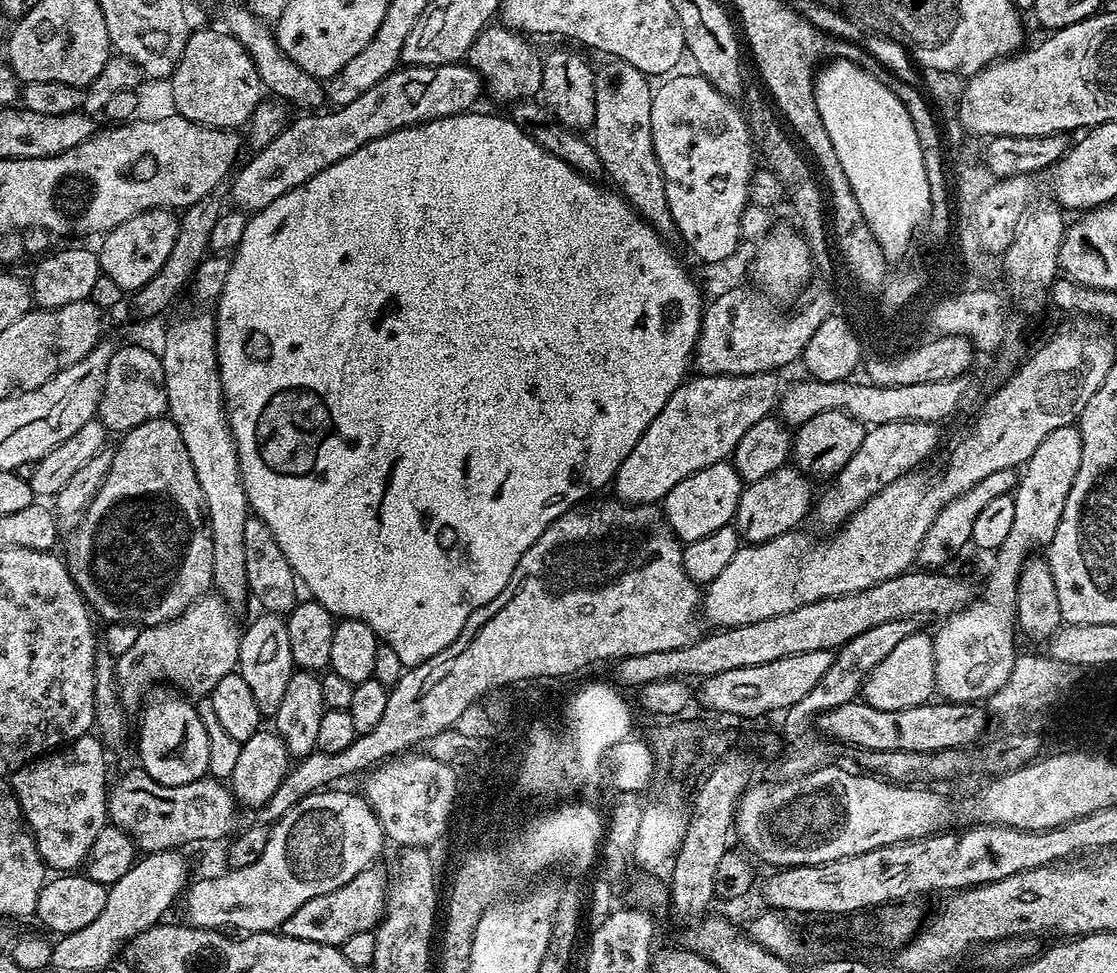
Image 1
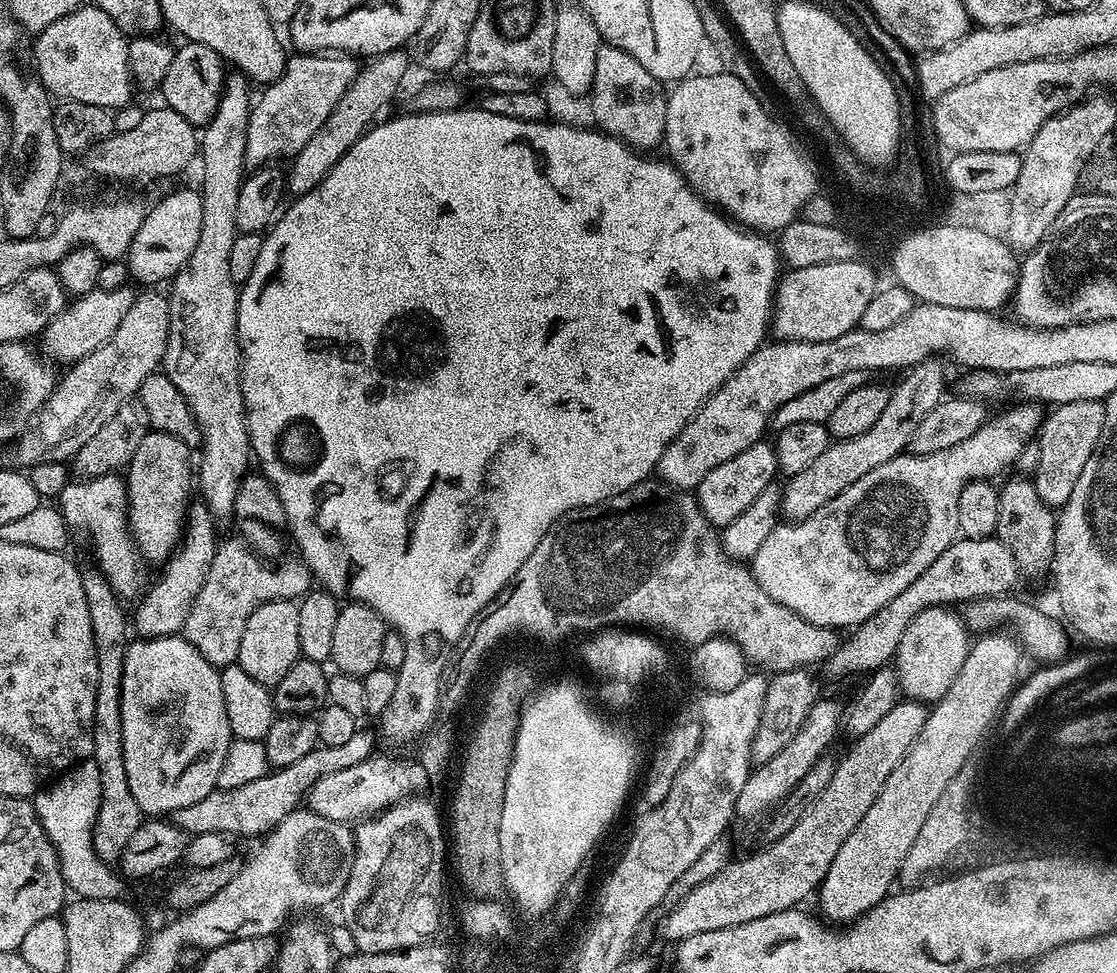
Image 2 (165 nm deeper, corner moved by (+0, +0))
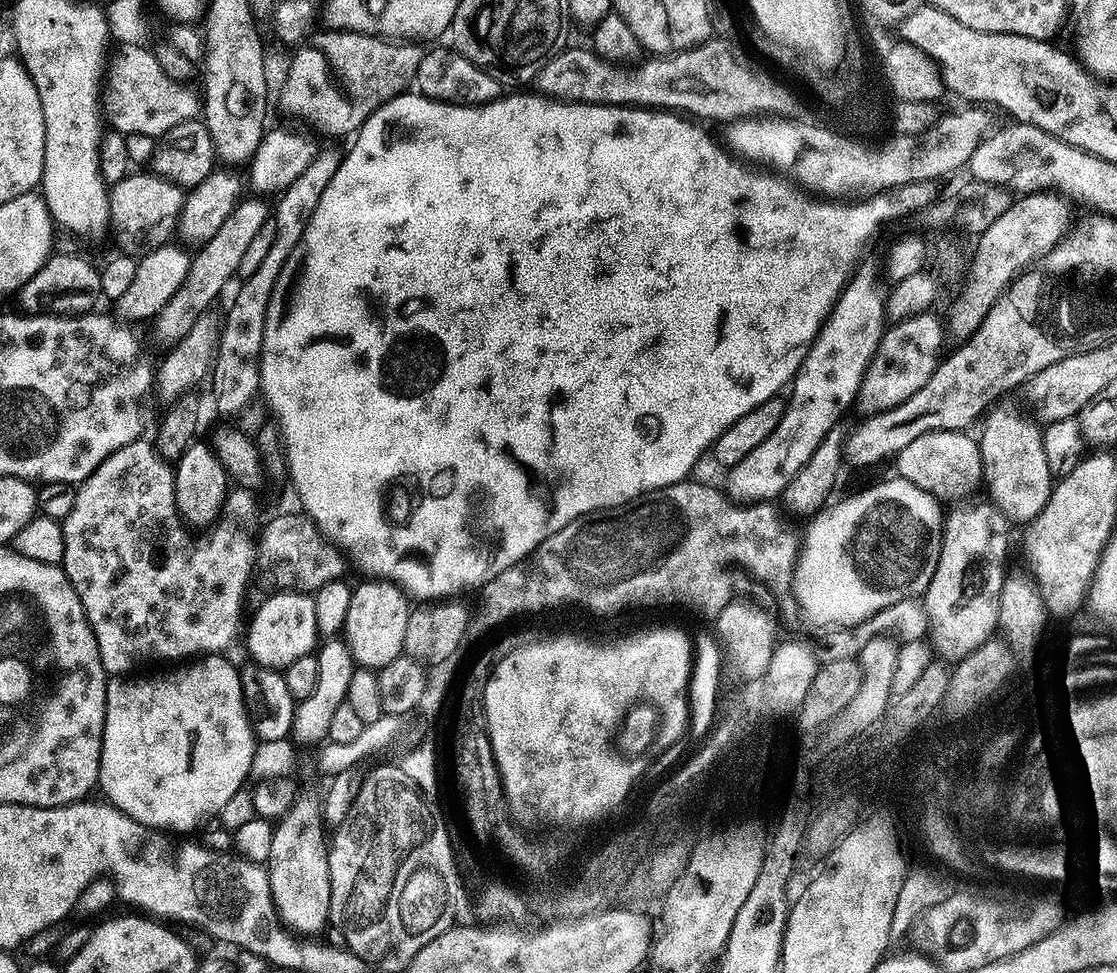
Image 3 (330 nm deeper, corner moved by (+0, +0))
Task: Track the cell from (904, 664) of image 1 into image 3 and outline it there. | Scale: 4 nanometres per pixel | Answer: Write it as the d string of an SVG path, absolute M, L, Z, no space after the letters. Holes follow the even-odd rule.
M991 502L947 513L940 561L922 597L928 619L926 640L941 661L962 661L993 639L1000 623L1000 591L1006 579L1003 560L1008 556L1008 528L1009 521Z

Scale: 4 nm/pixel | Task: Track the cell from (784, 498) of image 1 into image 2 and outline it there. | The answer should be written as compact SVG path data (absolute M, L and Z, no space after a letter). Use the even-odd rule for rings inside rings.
M936 358L921 360L903 373L900 385L891 389L886 410L878 417L878 422L866 430L866 434L836 438L829 443L822 455L802 472L787 479L781 493L783 515L791 521L805 520L844 489L848 489L858 478L876 469L890 458L901 455L909 447L914 428L922 422L930 410L945 399L944 372Z

